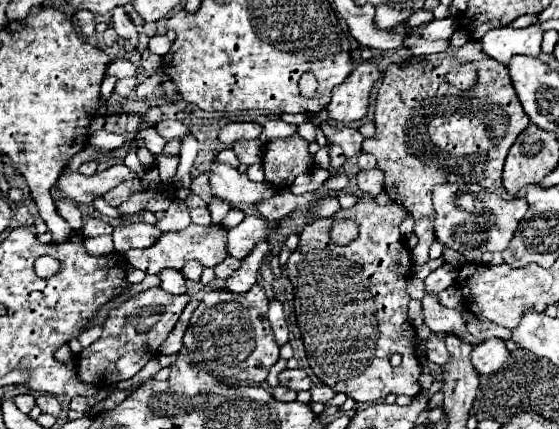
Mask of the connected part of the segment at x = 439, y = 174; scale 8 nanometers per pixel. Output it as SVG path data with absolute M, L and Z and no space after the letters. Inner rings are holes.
M470 41L462 47L456 47L440 55L428 55L420 59L420 63L398 63L390 65L384 73L382 87L376 97L376 133L370 139L364 139L362 151L372 153L378 159L378 169L384 171L386 195L396 203L402 205L414 217L414 233L418 237L418 245L412 249L412 259L416 265L424 265L428 261L428 249L436 241L434 235L434 209L432 209L432 189L440 183L478 183L492 193L510 199L510 195L502 187L502 165L504 157L508 155L512 143L530 125L528 115L520 107L516 99L516 91L512 87L512 79L508 75L506 65L498 63L496 59L482 53L478 41ZM474 63L478 67L478 83L470 91L460 91L446 83L446 73L454 67Z

